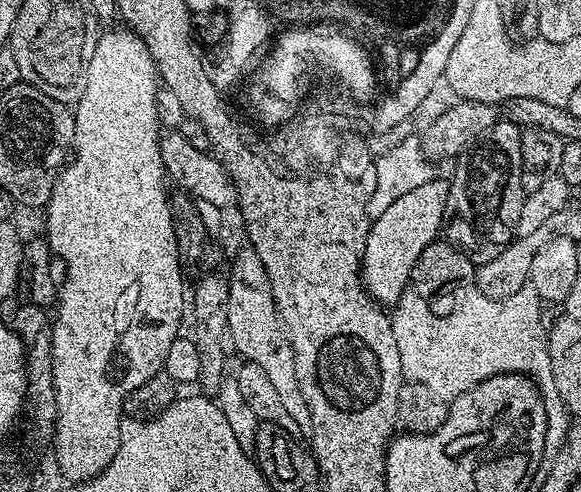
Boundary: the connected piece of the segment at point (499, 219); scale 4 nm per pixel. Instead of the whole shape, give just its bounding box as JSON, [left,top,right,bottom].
[445,120,525,259]

